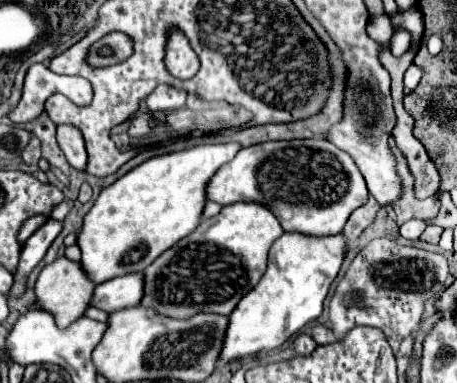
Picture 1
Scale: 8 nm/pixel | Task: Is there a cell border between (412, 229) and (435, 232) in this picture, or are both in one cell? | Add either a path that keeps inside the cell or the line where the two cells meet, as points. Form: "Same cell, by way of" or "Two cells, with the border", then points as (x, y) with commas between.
Two cells, with the border (419, 243), (421, 235), (423, 234), (423, 231), (425, 231), (425, 229), (428, 227), (428, 225)

